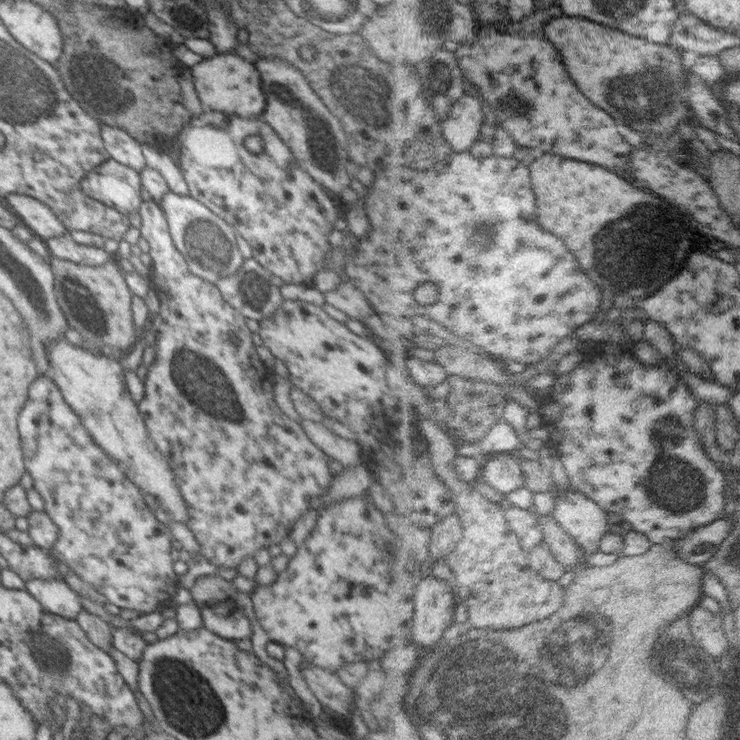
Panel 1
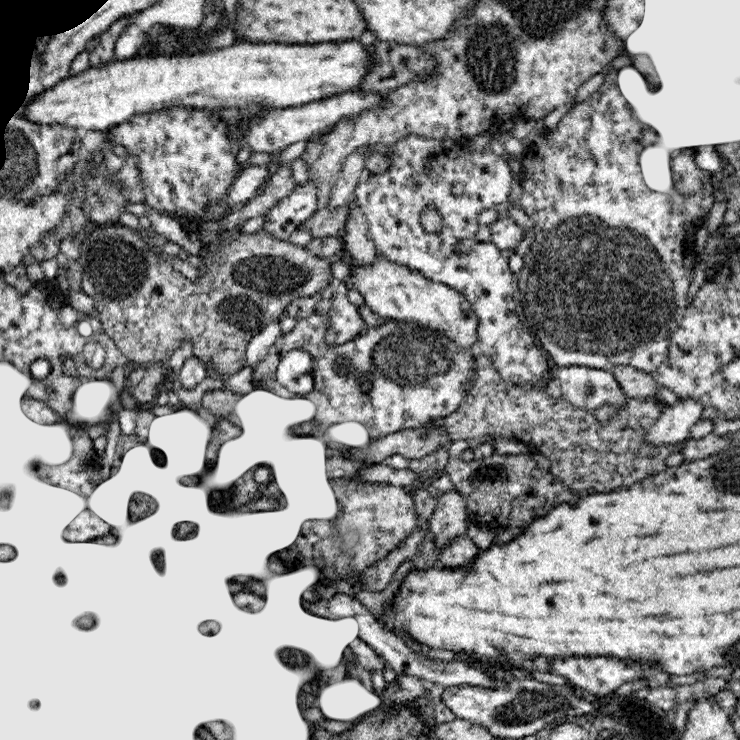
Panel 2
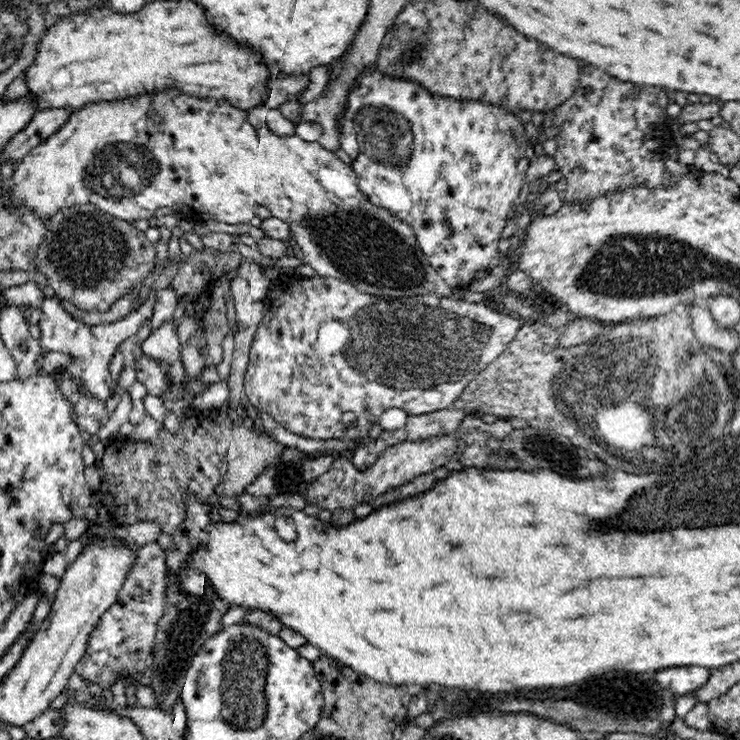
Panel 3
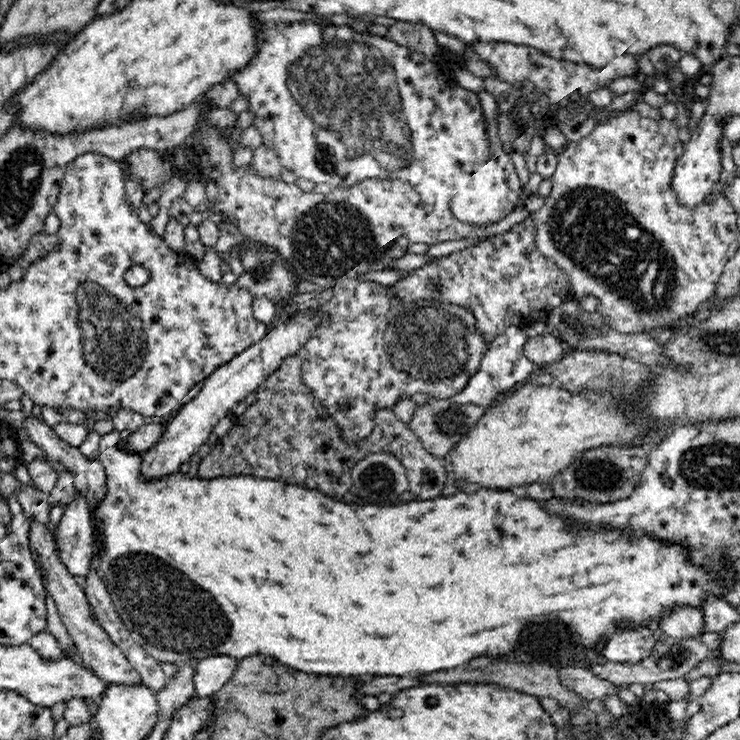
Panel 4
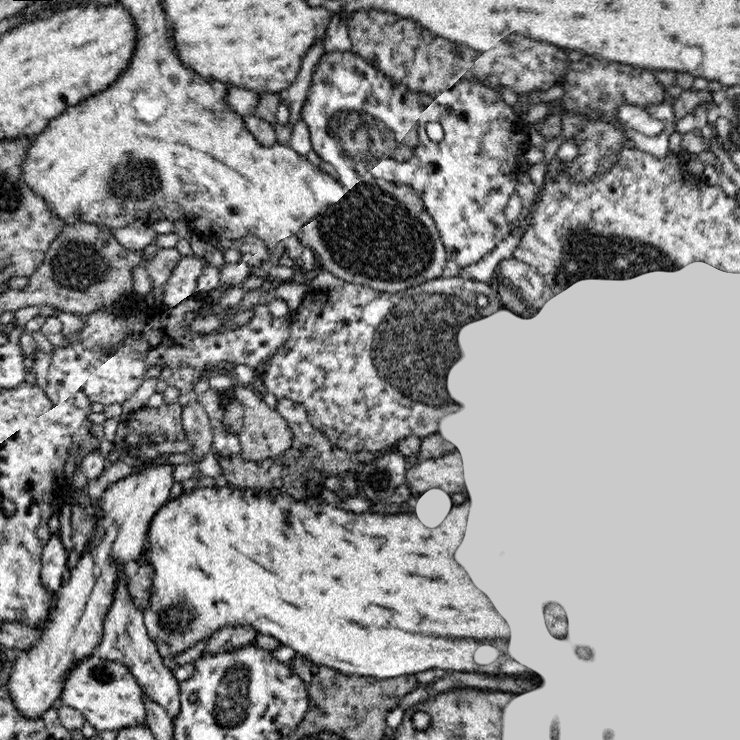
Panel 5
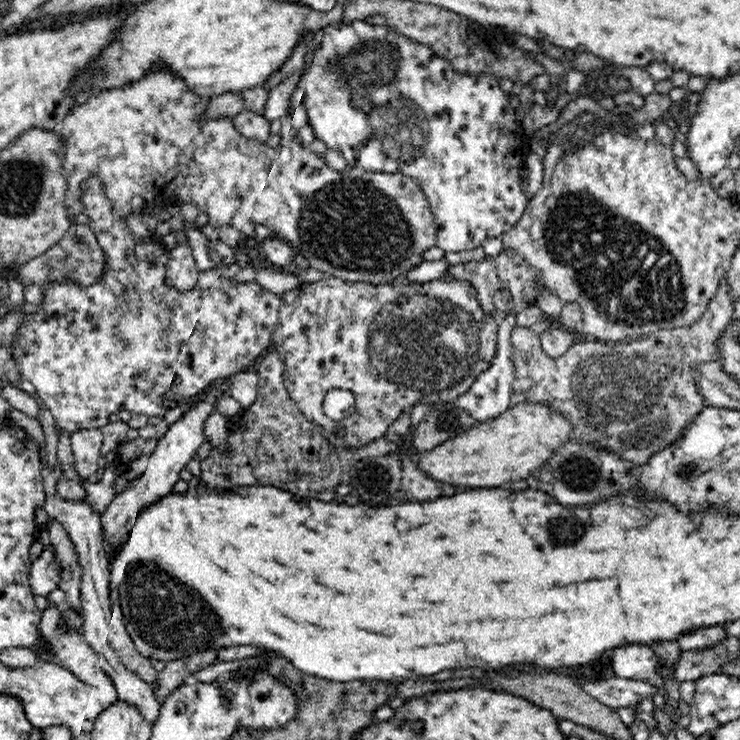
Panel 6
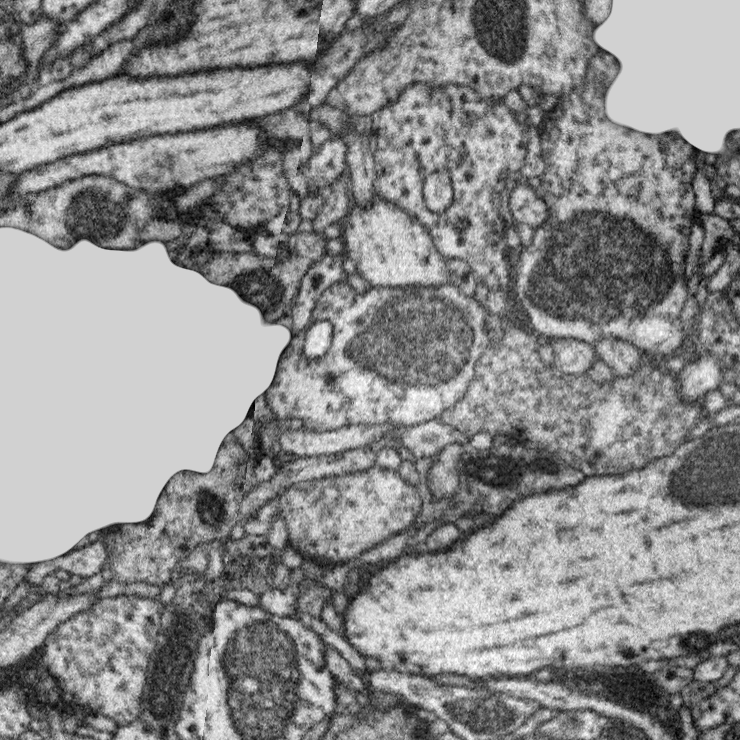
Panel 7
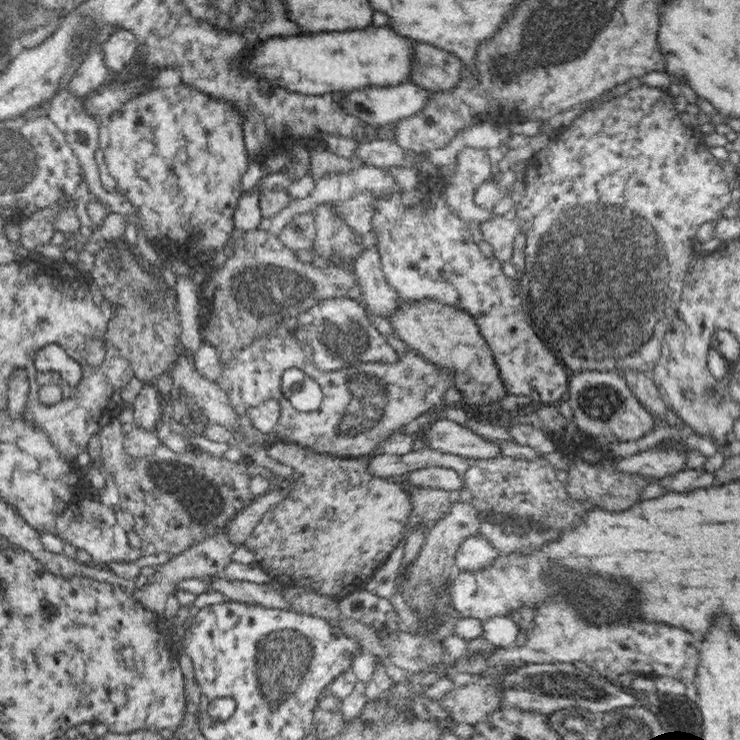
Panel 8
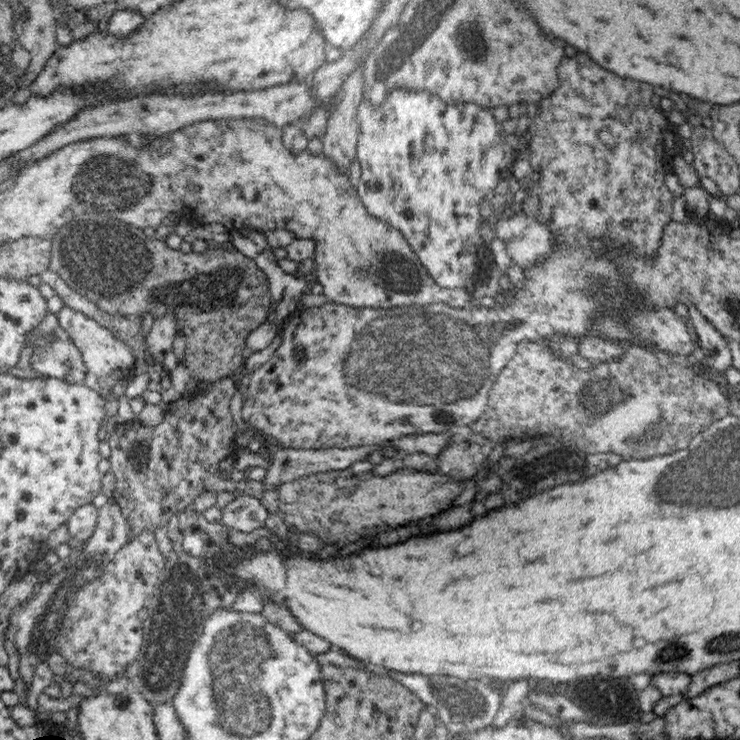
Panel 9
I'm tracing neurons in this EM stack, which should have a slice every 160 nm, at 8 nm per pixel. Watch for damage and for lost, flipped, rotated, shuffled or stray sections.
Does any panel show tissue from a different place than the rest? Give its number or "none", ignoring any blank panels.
1

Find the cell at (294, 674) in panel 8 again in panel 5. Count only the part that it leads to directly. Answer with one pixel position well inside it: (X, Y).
(241, 702)

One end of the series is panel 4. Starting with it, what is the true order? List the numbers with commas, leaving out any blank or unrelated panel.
4, 6, 5, 3, 9, 7, 2, 8

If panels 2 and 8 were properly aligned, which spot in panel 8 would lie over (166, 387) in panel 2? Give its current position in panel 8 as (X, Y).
(161, 394)

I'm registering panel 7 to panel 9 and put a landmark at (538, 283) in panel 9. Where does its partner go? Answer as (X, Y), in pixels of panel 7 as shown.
(550, 259)

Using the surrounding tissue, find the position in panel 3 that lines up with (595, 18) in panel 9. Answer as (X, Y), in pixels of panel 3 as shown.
(615, 29)

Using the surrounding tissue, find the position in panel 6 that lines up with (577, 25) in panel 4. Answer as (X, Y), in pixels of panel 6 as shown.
(591, 7)

